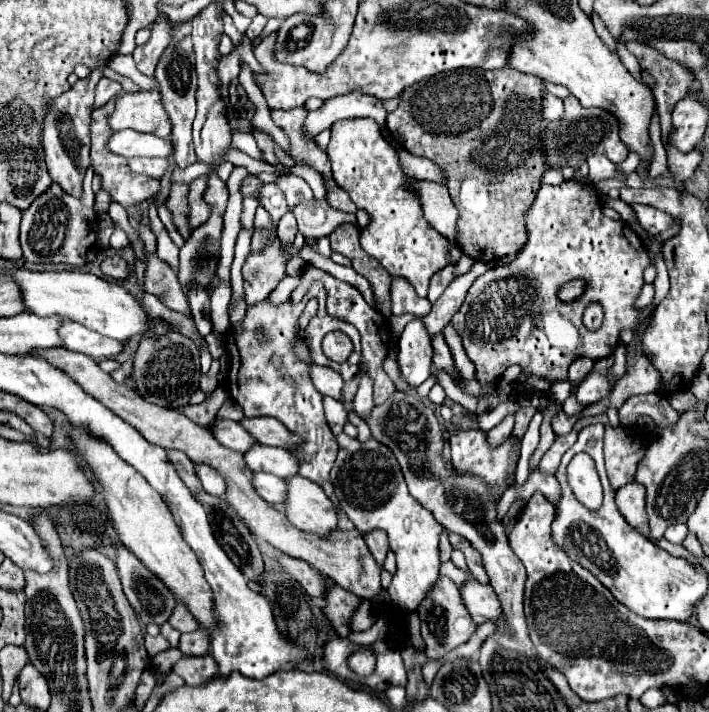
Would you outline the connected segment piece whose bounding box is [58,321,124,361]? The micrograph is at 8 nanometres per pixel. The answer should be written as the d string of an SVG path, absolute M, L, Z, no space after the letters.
M74 321L64 323L58 333L60 333L66 349L84 353L84 355L92 357L94 361L114 359L124 349L124 343L110 339L110 337L104 337L104 335L98 335L96 331L90 331Z

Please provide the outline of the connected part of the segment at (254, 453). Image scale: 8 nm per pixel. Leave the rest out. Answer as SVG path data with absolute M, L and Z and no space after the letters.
M254 445L246 455L246 465L256 471L266 471L282 479L290 479L298 475L298 459L292 451L280 449L280 447L266 447L266 445Z

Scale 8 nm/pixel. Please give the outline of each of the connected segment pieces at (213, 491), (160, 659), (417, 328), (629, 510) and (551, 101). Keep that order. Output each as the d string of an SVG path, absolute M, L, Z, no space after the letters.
M196 465L196 473L204 485L204 489L210 495L224 495L226 493L226 481L222 479L222 475L218 475L218 471L214 471L208 465Z
M170 649L170 651L166 651L166 653L160 653L160 655L152 657L152 665L154 665L154 669L160 671L160 673L170 673L172 667L174 667L174 663L176 663L178 659L182 659L182 657L184 657L184 655L182 655L178 649Z
M414 319L406 325L404 333L398 339L398 355L396 363L400 369L400 377L416 389L430 377L432 365L432 345L430 333L422 325L422 319Z
M636 481L624 485L618 491L620 501L620 513L626 519L630 527L640 531L642 535L648 535L648 517L646 517L646 503L644 503L644 487Z
M542 91L542 111L540 111L542 119L546 119L546 121L558 121L560 115L562 115L562 111L564 111L562 99L550 95L548 91Z

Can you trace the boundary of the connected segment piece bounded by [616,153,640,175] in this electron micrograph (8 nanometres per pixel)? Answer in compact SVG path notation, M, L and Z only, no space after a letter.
M630 153L630 155L628 155L628 159L626 159L624 163L618 163L616 167L620 173L630 175L630 173L632 173L632 171L634 171L638 165L640 165L640 157L638 157L636 153Z

